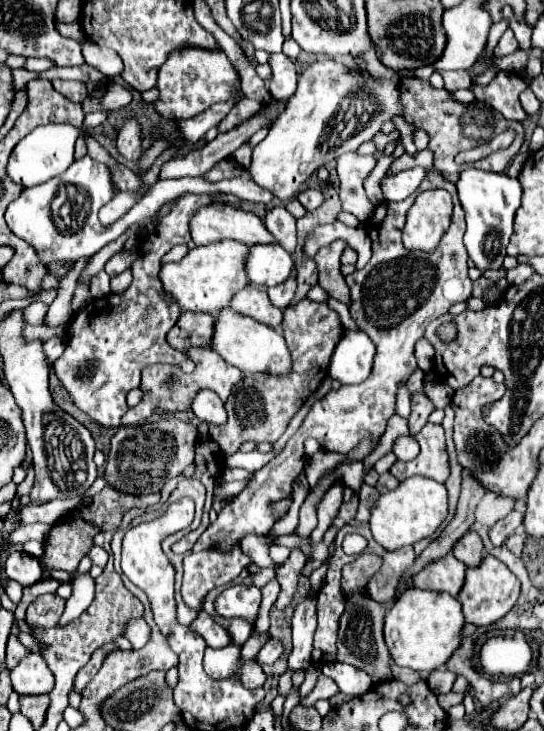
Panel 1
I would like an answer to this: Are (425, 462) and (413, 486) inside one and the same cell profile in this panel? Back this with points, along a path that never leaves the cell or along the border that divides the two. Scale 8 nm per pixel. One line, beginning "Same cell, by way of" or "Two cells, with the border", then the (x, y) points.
Two cells, with the border (400, 482), (404, 482), (408, 477), (424, 476), (444, 484)

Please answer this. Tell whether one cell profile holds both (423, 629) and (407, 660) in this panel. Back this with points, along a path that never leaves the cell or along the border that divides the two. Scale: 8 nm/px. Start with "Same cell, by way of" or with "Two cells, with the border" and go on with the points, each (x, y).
Same cell, by way of (406, 659)

